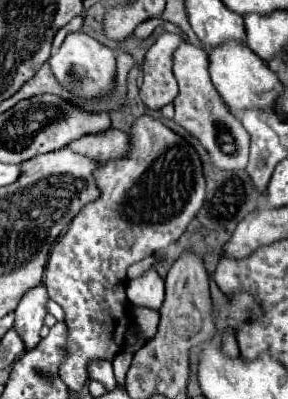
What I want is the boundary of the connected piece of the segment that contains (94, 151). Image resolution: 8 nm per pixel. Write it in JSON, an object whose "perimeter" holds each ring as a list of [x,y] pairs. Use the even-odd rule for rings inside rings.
{"perimeter":[[[111,128],[103,136],[81,138],[77,140],[77,144],[69,144],[69,148],[93,160],[107,162],[107,160],[119,160],[121,156],[129,156],[129,148],[131,148],[129,142],[131,142],[129,134]]]}

